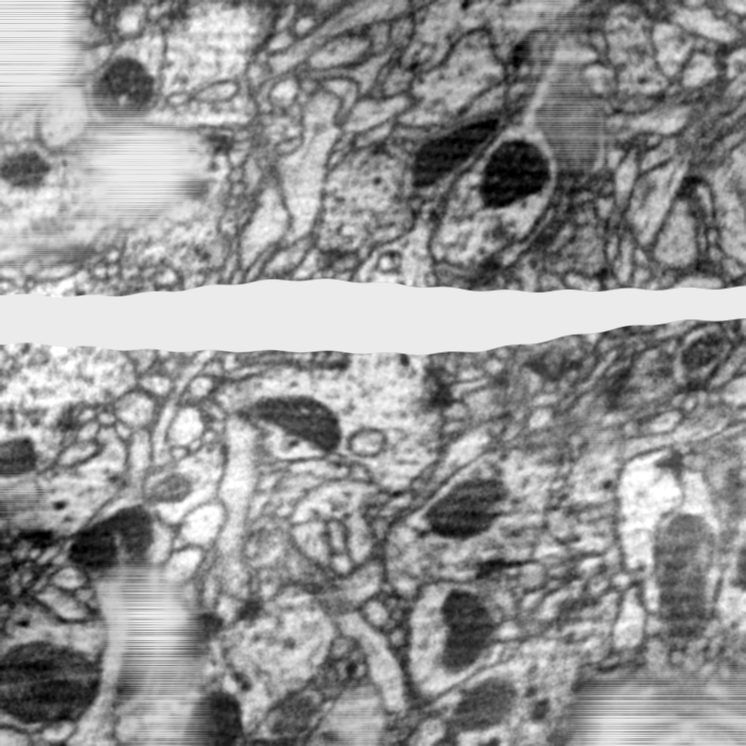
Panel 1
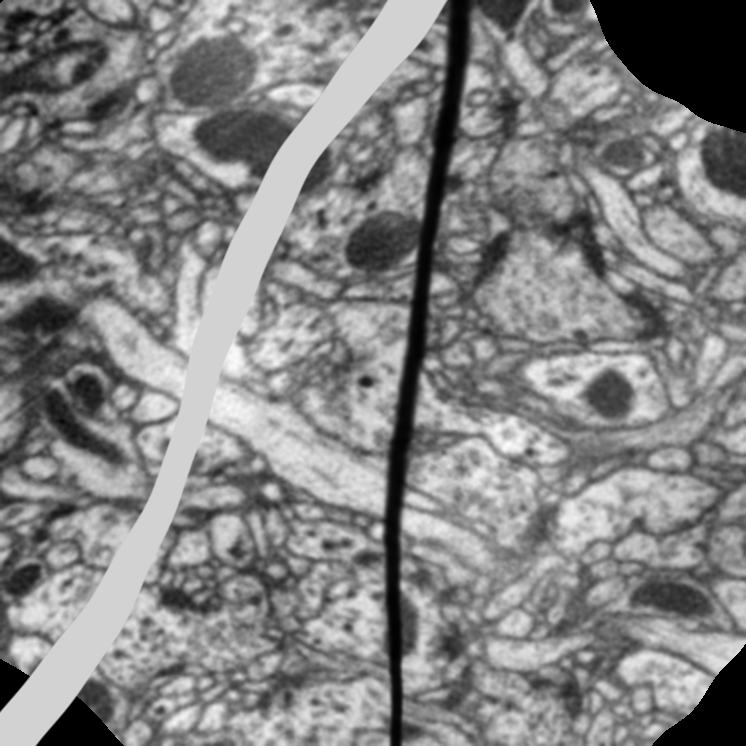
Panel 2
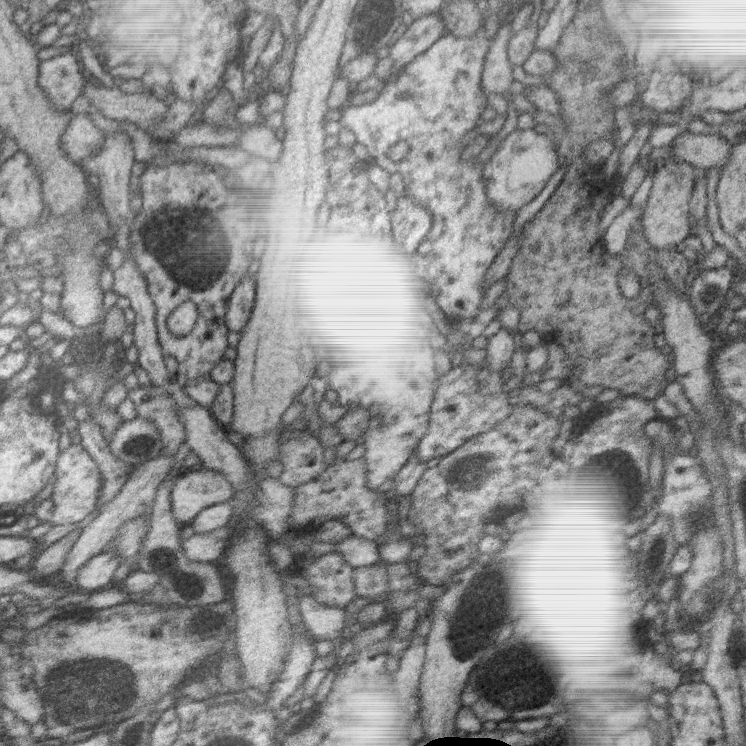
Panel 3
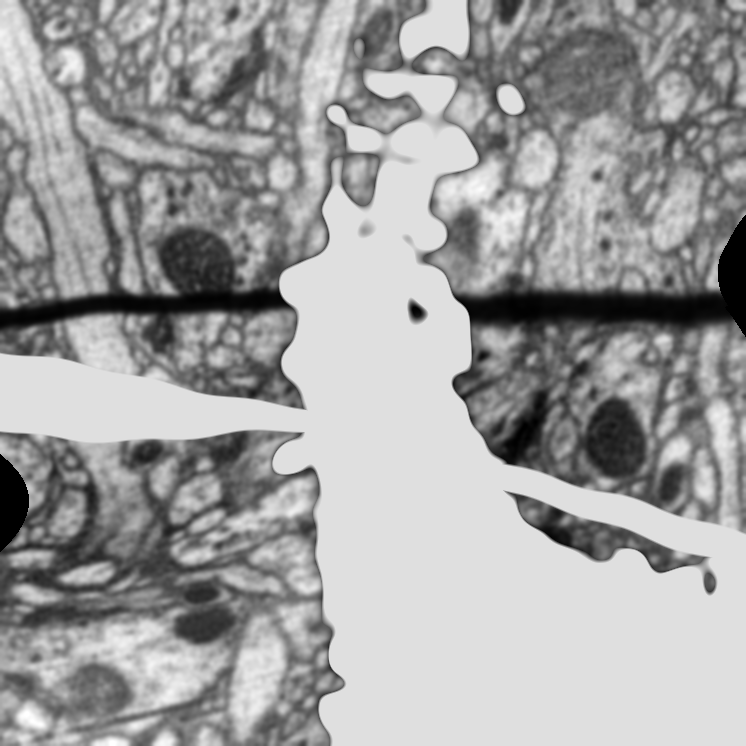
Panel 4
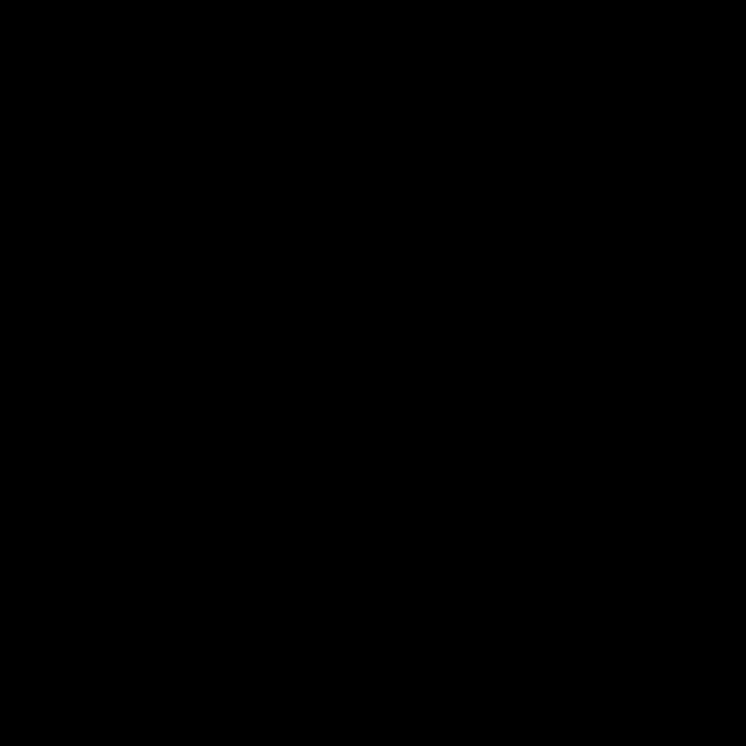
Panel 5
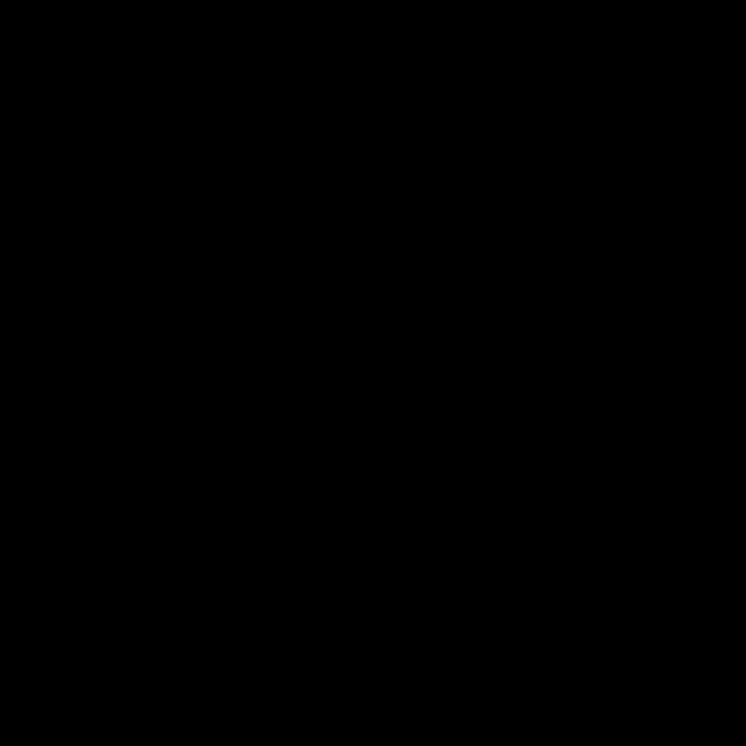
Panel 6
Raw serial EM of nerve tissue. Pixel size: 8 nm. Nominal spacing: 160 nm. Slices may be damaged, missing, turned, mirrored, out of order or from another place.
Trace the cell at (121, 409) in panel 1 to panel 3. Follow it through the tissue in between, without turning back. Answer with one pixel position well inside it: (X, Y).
(152, 404)

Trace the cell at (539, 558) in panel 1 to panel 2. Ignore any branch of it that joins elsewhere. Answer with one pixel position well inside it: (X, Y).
(411, 115)

